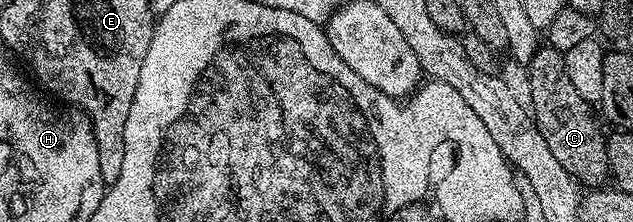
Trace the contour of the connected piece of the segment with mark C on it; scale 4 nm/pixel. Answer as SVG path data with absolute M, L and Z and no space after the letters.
M543 44L540 45L539 49L536 50L533 57L531 57L531 61L526 63L525 70L527 70L527 86L531 89L531 102L529 101L529 109L535 119L535 123L537 124L537 128L541 132L541 136L545 136L545 144L549 144L549 149L552 150L553 155L557 158L557 161L563 168L565 168L566 172L571 174L571 177L575 179L575 181L584 186L591 186L587 188L595 188L600 184L606 183L603 181L608 181L609 171L607 169L607 138L605 137L605 133L603 134L603 130L599 127L600 119L597 117L595 119L595 114L593 111L592 103L587 102L582 98L579 93L577 93L577 88L573 85L573 80L569 80L569 71L565 69L565 53L564 51L558 50L557 48L553 48L552 46Z

